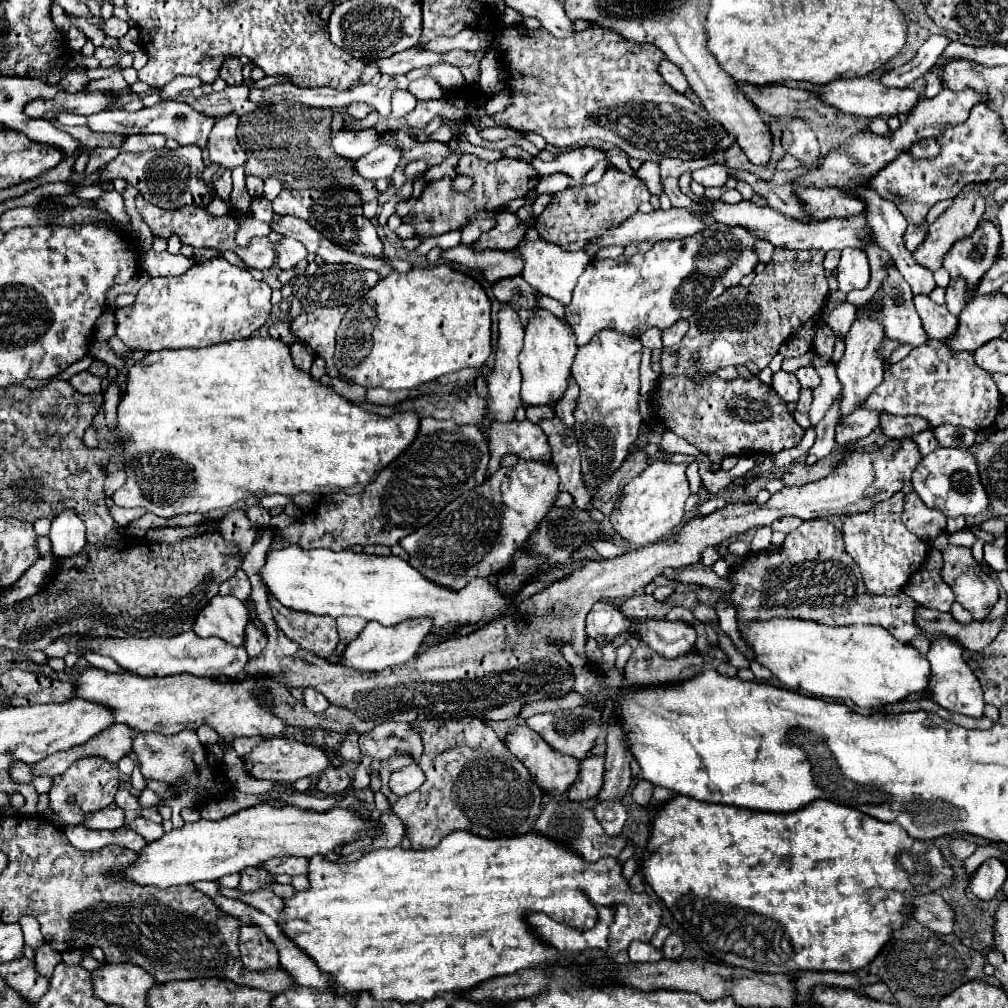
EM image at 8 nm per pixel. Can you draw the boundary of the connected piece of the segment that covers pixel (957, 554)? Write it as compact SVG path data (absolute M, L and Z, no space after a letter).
M947 545L943 549L943 569L941 569L941 577L945 579L945 583L953 589L955 593L955 601L961 603L971 615L973 619L985 619L991 611L991 607L997 603L999 599L999 587L995 583L993 577L989 577L979 563L975 563L971 549L969 547L955 547L955 545Z

